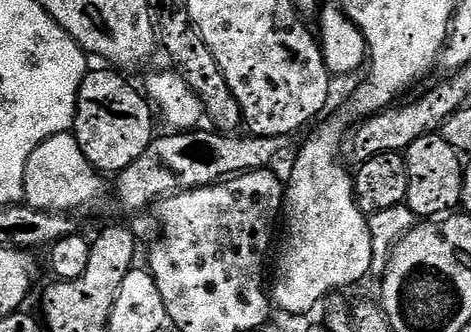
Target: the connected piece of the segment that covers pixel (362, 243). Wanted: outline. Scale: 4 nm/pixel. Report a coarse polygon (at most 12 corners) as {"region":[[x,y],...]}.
{"region":[[327,123],[291,167],[271,299],[307,315],[373,271]]}

